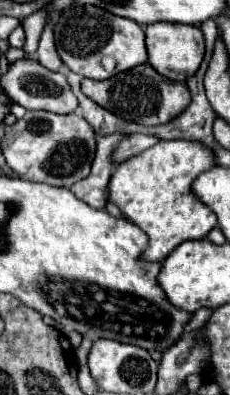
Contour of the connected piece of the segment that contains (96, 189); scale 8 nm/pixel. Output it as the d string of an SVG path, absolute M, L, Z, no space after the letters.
M106 135L98 139L98 149L96 149L96 157L92 163L92 171L86 179L74 183L70 187L70 191L82 199L84 203L88 203L94 209L104 209L106 205L106 189L108 189L108 181L110 181L110 173L112 173L112 149L118 145L118 141L124 135Z

